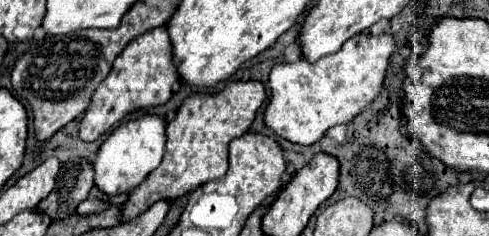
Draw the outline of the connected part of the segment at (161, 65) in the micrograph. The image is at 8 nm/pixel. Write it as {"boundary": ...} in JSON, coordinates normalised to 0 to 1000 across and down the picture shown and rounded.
{"boundary":[[[325,114],[305,131],[301,148],[280,157],[235,250],[227,309],[207,343],[202,377],[194,386],[190,428],[162,521],[162,589],[186,606],[202,589],[211,564],[219,564],[227,538],[235,538],[264,479],[342,436],[354,403],[358,343],[362,343],[362,318],[354,284],[350,174],[346,174],[342,123]]]}

